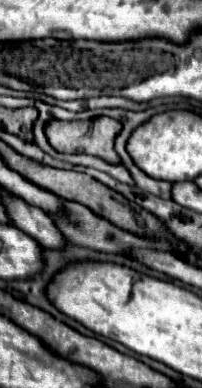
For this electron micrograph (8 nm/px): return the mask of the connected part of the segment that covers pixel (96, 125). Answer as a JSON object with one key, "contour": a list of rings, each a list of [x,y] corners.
{"contour":[[[94,117],[88,121],[50,119],[46,137],[60,153],[88,153],[108,163],[120,163],[114,151],[114,139],[122,125],[110,117]]]}

